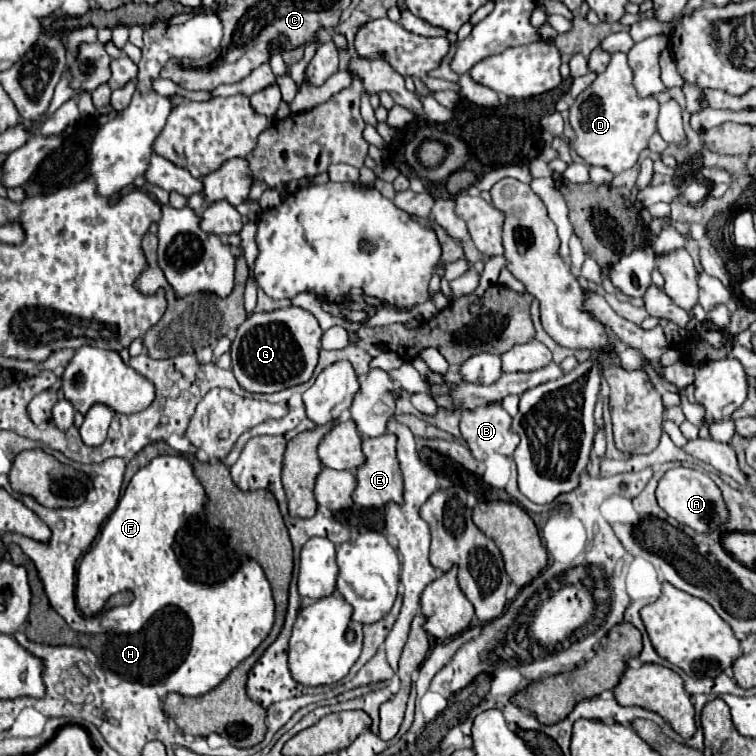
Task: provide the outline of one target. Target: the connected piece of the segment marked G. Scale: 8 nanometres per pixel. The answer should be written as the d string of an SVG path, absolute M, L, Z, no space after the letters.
M289 306L273 312L249 314L231 342L231 368L247 392L279 392L307 382L317 366L321 326L303 308Z

